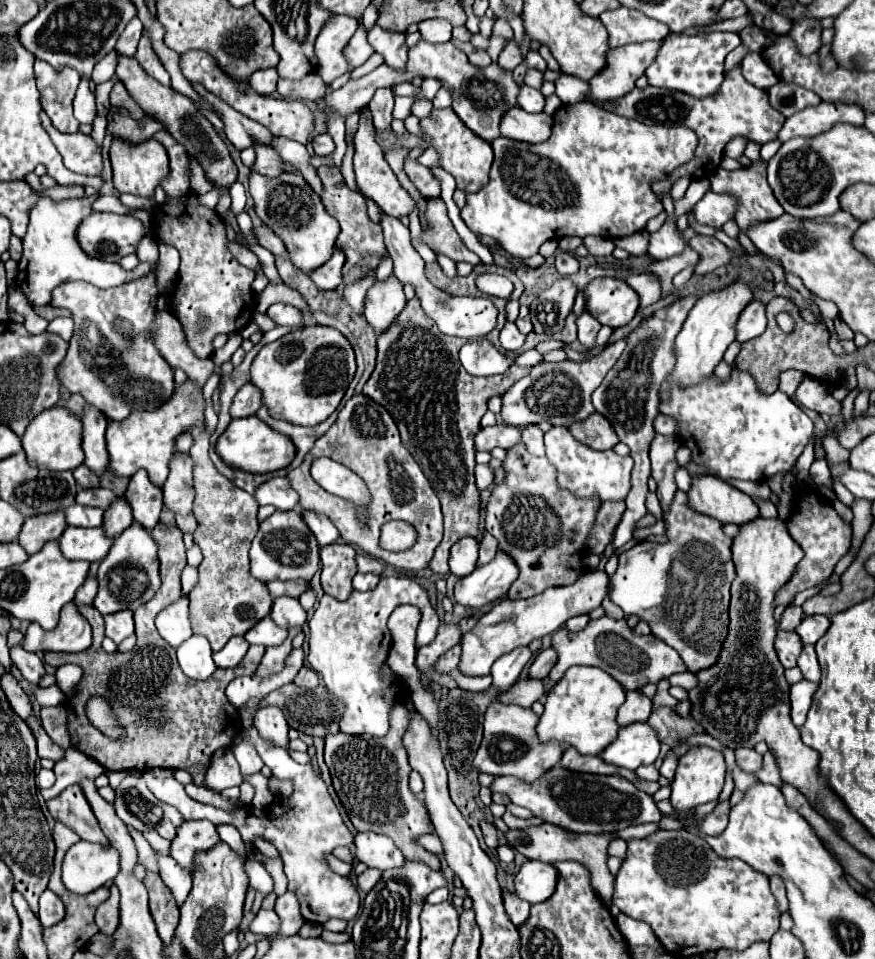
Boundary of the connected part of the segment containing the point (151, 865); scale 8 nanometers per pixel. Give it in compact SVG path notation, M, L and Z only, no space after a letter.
M129 827L129 835L133 837L135 847L137 847L137 851L139 851L139 863L141 863L141 865L145 865L147 869L151 869L151 871L155 871L155 873L157 873L155 851L151 849L151 845L149 845L149 843L147 843L147 839L143 837L143 833L139 833L139 831L135 831L133 827Z

